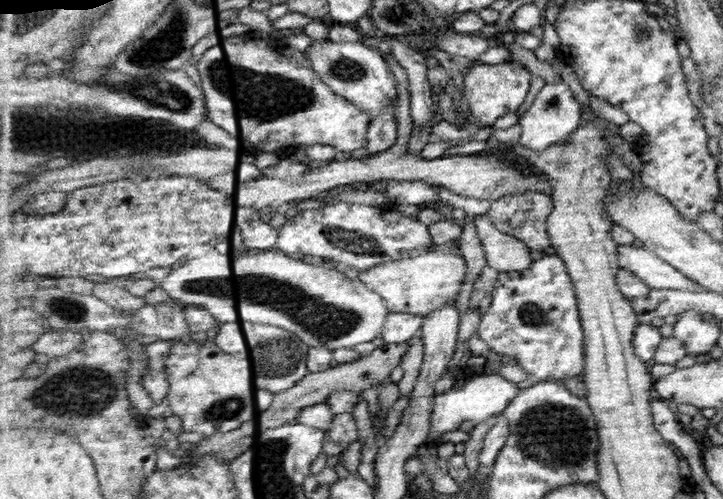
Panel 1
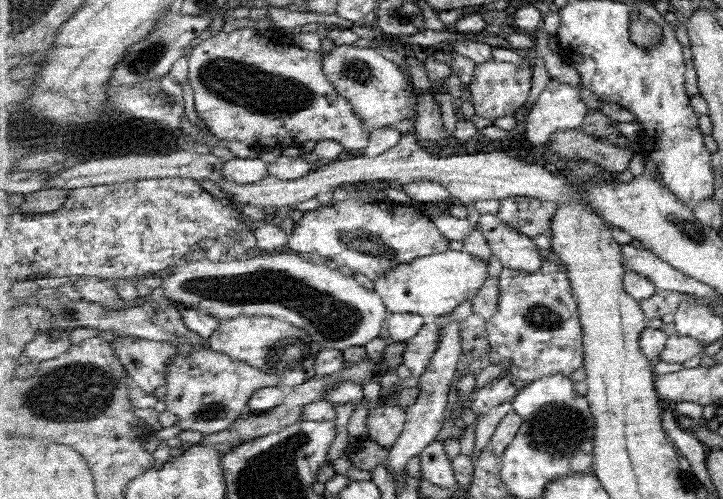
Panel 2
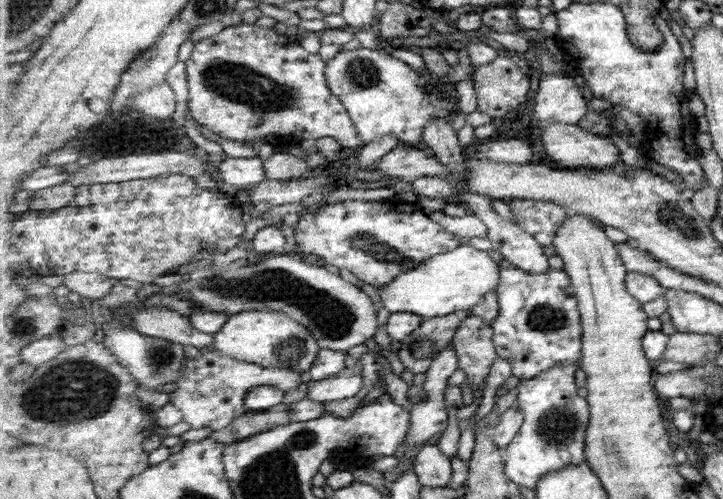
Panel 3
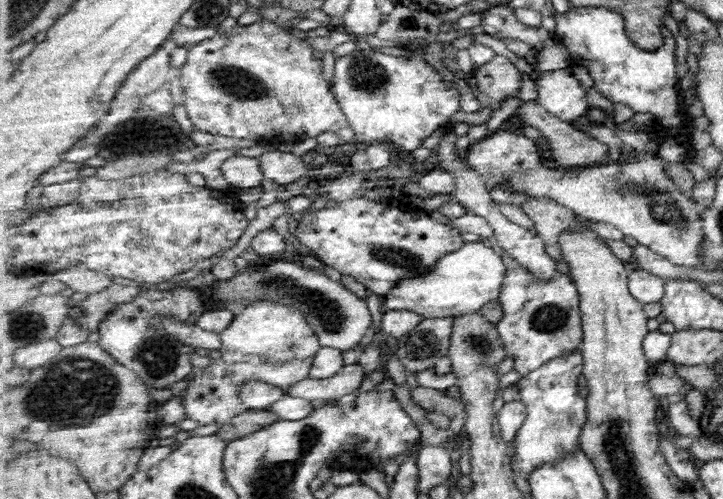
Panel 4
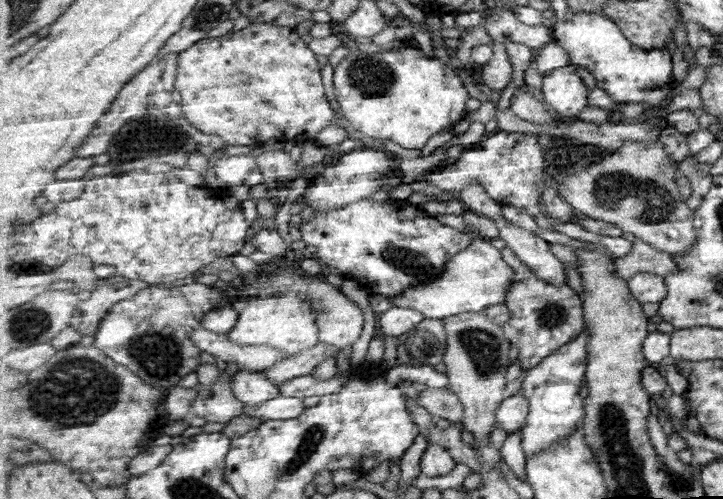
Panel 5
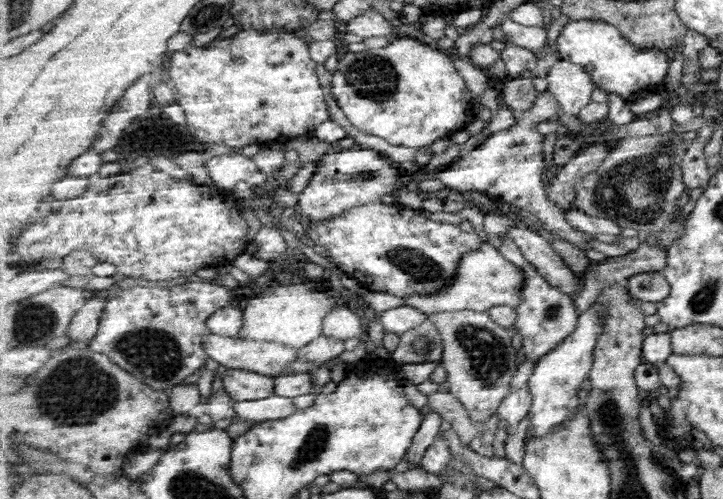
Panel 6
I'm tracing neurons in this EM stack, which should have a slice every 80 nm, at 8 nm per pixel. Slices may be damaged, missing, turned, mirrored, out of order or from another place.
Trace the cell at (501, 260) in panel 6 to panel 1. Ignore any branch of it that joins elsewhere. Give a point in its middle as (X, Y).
(421, 285)

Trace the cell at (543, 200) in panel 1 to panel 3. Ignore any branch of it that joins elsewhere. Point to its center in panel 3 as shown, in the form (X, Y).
(544, 219)

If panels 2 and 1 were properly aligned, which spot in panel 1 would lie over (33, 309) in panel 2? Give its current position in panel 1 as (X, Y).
(39, 308)

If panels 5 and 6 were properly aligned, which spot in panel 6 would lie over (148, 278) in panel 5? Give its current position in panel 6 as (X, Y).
(148, 278)

